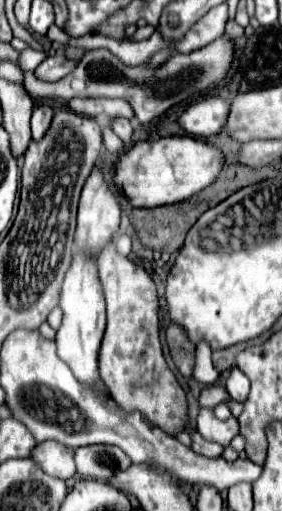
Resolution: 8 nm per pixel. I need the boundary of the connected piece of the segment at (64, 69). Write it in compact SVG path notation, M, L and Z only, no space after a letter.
M51 56L51 58L45 58L37 66L35 78L43 80L43 82L57 82L63 76L67 76L73 68L75 68L75 62L73 60L67 60L65 56Z

